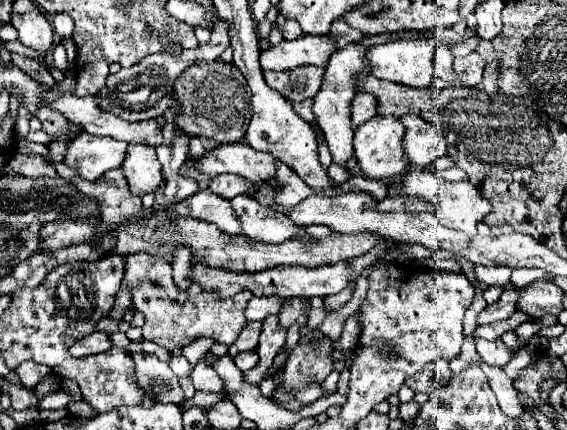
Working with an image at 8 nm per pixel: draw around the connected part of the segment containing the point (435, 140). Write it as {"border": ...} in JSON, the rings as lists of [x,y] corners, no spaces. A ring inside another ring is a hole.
{"border":[[[406,114],[400,120],[406,126],[404,154],[408,156],[410,164],[426,168],[428,164],[438,160],[436,156],[446,154],[446,138],[436,126],[414,114]]]}

